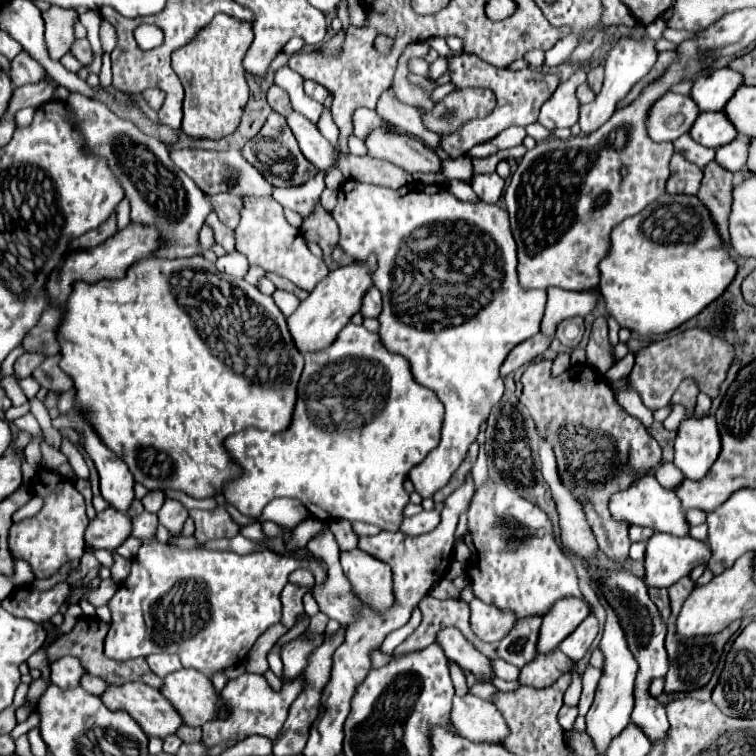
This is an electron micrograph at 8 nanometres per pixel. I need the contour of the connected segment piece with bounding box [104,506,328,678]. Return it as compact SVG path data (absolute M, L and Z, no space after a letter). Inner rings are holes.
M216 506L214 510L188 510L189 517L194 520L196 530L194 538L198 540L196 548L182 550L172 544L164 544L156 540L156 529L159 525L158 517L152 512L142 512L132 518L132 536L142 540L138 556L132 560L132 572L118 588L116 596L108 602L112 612L110 630L104 642L104 654L114 660L130 660L138 656L150 656L156 652L178 654L182 666L196 668L208 678L212 678L218 670L236 666L246 658L256 638L272 624L280 622L282 616L282 602L280 592L288 584L288 574L296 568L307 568L315 578L315 584L326 580L327 570L316 562L297 561L290 556L282 558L274 552L258 552L258 554L234 554L234 552L220 552L208 550L204 544L208 540L231 538L240 533L240 526L226 512L224 506Z

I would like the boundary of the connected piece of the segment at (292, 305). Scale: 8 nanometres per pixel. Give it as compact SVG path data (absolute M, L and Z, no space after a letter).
M276 290L272 298L276 300L276 306L282 310L282 314L284 314L286 318L288 318L288 316L298 308L298 304L300 304L300 300L298 300L296 296L286 294L286 292L282 292L282 290Z

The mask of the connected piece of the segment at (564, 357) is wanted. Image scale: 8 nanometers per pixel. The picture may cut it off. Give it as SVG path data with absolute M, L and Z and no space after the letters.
M559 353L553 362L551 375L554 377L559 376L569 367L571 367L570 355L567 353Z

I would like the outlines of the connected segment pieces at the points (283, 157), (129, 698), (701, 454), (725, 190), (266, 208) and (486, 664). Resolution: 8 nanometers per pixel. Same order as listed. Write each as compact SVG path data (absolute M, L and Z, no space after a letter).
M272 112L266 118L262 130L256 134L256 138L246 142L246 146L242 148L242 156L254 168L258 168L260 174L266 180L270 180L274 186L302 186L316 174L316 168L310 162L306 162L306 158L302 158L298 142L294 134L290 134L290 126L286 126L286 118L280 116L278 112Z
M126 682L122 686L108 686L106 694L100 698L110 710L126 710L142 730L152 738L166 738L176 734L182 724L180 714L172 704L160 694L160 690L150 688L142 682Z
M696 418L682 422L676 434L676 456L674 464L690 480L706 476L710 466L720 454L720 434L716 418Z
M710 162L704 168L702 186L698 192L698 198L708 206L714 222L718 224L718 230L722 232L722 238L728 238L728 216L732 206L732 188L734 188L734 174L716 162Z
M246 198L240 224L236 228L236 250L248 258L252 266L262 266L266 272L274 272L288 278L298 288L312 292L314 286L330 272L322 258L310 254L300 230L292 228L282 212L282 206L272 198Z
M454 626L442 628L442 632L438 632L436 642L442 646L448 660L470 670L474 676L478 676L478 678L494 676L492 668L490 668L490 660L482 652L474 650L474 646L470 642L466 642L466 638L462 636L462 632L458 628L454 628Z

